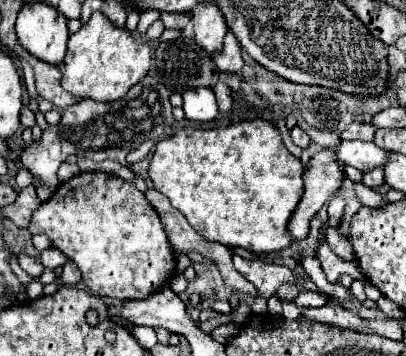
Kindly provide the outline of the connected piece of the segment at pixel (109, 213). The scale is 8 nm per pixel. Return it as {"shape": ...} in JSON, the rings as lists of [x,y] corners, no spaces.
{"shape":[[[85,172],[63,182],[53,198],[43,202],[41,208],[33,214],[29,232],[47,234],[55,248],[79,266],[83,282],[97,296],[107,296],[113,300],[143,300],[149,296],[149,292],[157,290],[157,286],[165,284],[175,274],[173,248],[161,226],[159,214],[149,204],[145,194],[113,174]]]}

